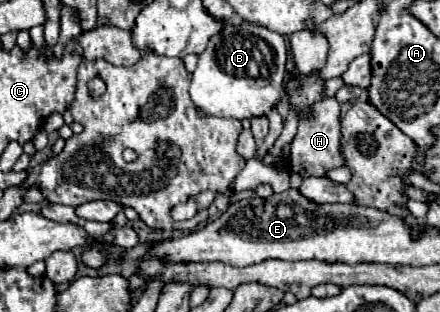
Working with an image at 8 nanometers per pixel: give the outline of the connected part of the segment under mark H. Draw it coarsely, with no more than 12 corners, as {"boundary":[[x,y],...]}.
{"boundary":[[340,104],[302,112],[288,170],[320,178],[344,166]]}

